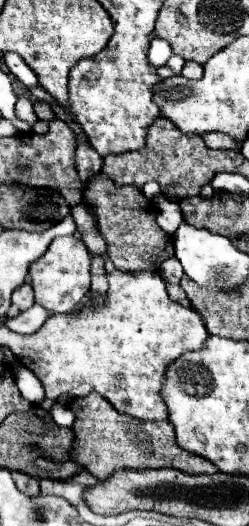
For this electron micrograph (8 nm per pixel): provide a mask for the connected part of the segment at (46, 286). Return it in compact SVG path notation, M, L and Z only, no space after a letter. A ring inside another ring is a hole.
M76 236L54 238L48 252L30 266L30 282L34 288L36 304L46 308L50 314L72 312L84 296L90 292L90 252L84 242Z

